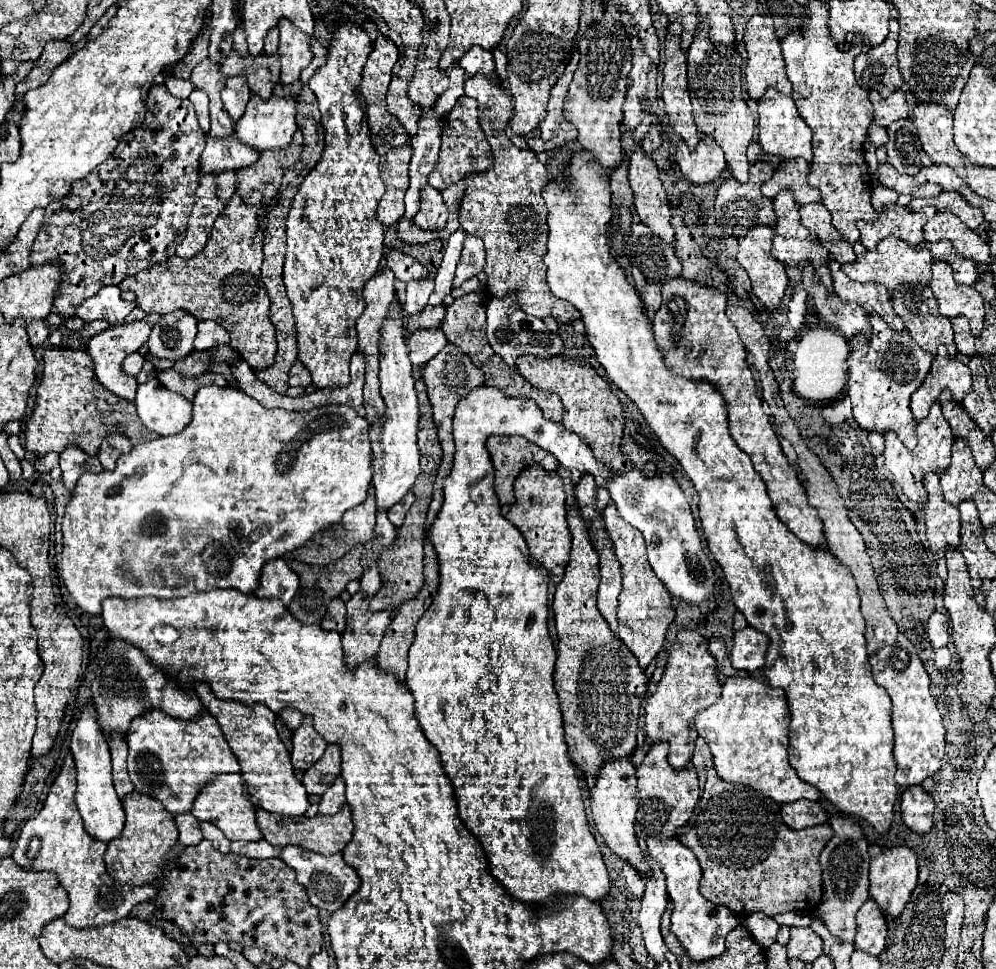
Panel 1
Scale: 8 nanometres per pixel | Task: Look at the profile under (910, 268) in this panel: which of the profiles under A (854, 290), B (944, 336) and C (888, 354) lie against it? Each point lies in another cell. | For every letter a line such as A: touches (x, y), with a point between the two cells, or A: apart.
A: touches (863, 282)
B: touches (909, 287)
C: apart

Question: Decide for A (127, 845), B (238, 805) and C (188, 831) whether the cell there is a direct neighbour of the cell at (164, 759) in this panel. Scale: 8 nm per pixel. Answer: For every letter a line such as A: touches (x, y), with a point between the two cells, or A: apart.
A: touches (157, 799)
B: touches (208, 783)
C: touches (182, 813)

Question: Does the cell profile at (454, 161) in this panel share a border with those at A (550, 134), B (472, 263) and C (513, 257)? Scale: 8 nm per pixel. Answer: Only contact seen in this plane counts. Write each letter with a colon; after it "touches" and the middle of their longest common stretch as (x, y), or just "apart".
A: apart
B: apart
C: touches (479, 124)

